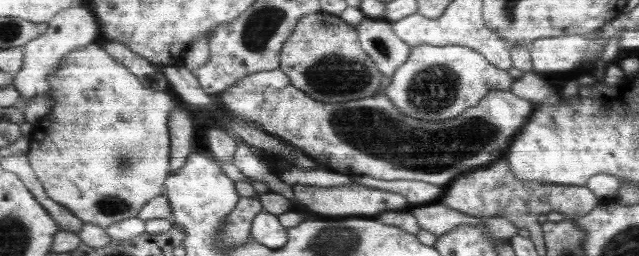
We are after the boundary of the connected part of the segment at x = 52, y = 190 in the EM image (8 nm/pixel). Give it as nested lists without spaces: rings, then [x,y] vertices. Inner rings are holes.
[[[92,43],[90,46],[75,50],[75,52],[72,52],[71,55],[66,57],[63,61],[64,63],[62,63],[62,67],[58,67],[58,71],[52,73],[52,94],[50,94],[50,96],[52,100],[56,102],[56,105],[53,106],[50,114],[38,122],[38,130],[34,130],[34,133],[30,136],[30,151],[28,155],[30,155],[30,161],[32,161],[32,168],[36,169],[36,173],[38,173],[40,180],[44,182],[44,186],[50,197],[72,209],[74,214],[84,222],[96,223],[104,228],[108,228],[112,226],[112,224],[119,223],[120,221],[138,217],[148,203],[165,193],[166,183],[172,172],[172,112],[178,108],[178,104],[182,106],[184,103],[186,110],[193,116],[200,114],[205,108],[189,103],[188,101],[180,101],[182,98],[176,96],[176,93],[171,90],[158,91],[147,88],[143,80],[140,80],[135,72],[132,72],[128,66],[120,64],[120,62],[114,58],[114,56],[111,56],[111,54],[107,52],[107,49],[104,50],[104,48],[104,46],[98,46],[98,44]]]

